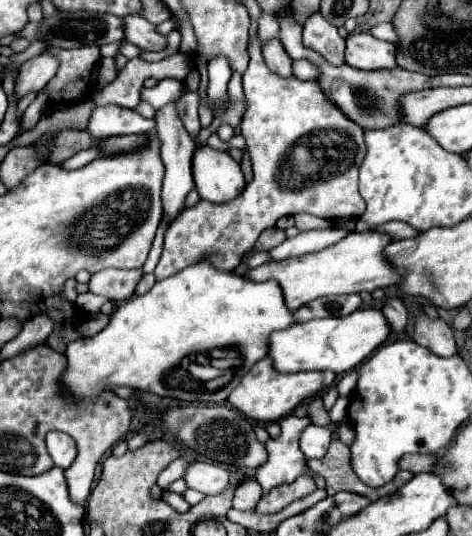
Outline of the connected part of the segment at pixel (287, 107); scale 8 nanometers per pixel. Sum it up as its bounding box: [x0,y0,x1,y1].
[155,33,365,281]

